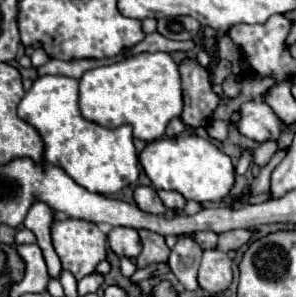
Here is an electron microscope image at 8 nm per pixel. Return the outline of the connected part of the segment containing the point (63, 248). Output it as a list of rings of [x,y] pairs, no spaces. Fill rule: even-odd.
[[[60,218],[52,224],[52,242],[62,268],[70,270],[78,281],[106,258],[106,234],[94,222]]]

